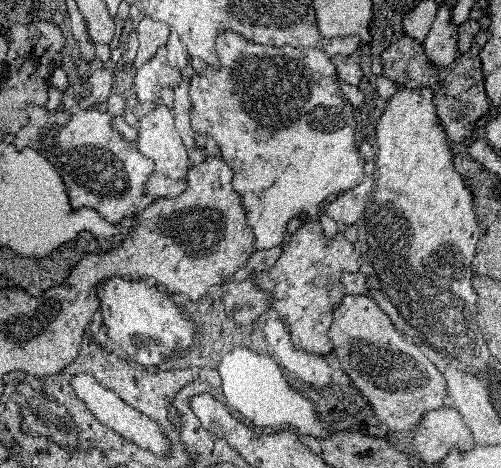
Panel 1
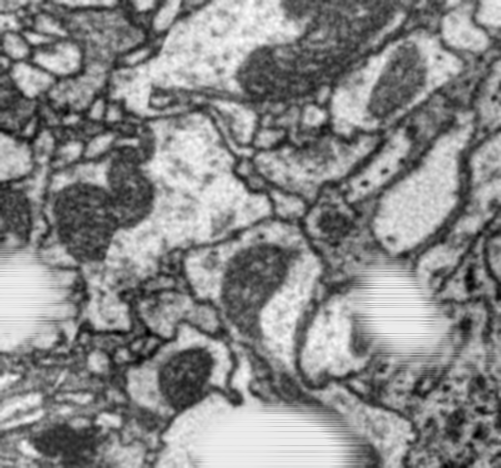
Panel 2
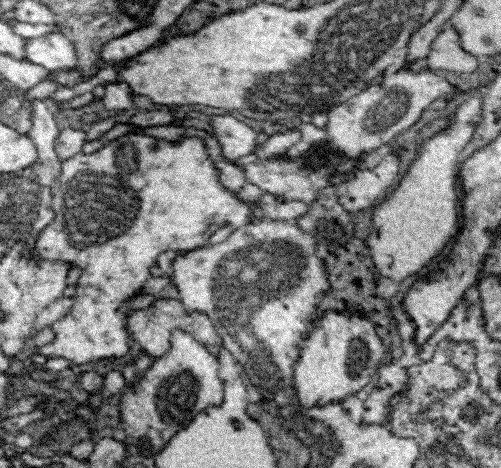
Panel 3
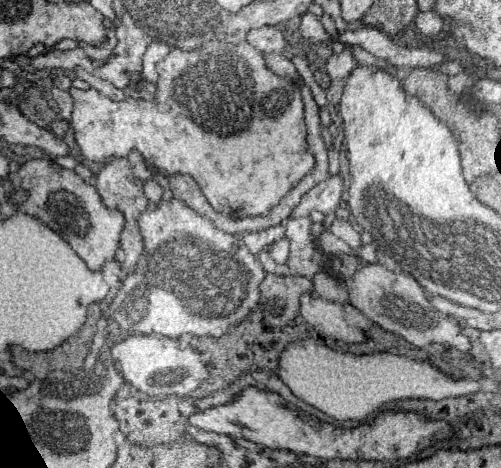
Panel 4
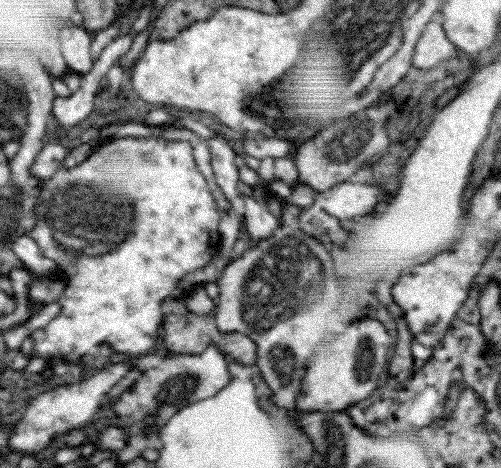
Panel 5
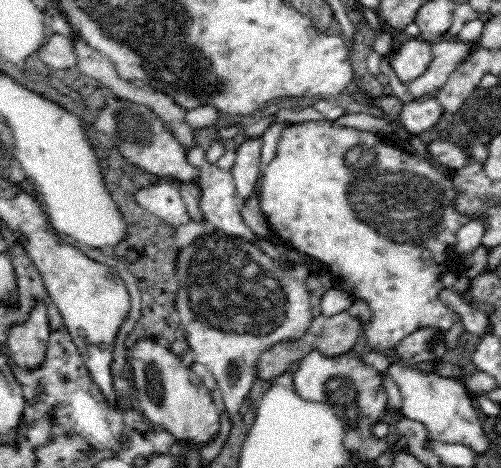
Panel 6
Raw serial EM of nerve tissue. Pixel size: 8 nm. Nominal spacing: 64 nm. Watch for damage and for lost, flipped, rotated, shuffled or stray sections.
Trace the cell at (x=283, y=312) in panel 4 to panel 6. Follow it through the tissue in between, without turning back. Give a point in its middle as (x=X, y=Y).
(x=189, y=193)

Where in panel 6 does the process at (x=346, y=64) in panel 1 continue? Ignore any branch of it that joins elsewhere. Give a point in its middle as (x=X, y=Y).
(x=449, y=154)

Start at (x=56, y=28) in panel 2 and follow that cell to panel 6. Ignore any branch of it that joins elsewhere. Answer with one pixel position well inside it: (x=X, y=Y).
(x=433, y=19)

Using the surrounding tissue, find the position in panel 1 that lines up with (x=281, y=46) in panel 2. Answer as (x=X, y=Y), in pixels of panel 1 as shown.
(x=410, y=249)

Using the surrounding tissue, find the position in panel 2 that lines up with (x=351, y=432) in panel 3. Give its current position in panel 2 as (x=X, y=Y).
(x=355, y=416)

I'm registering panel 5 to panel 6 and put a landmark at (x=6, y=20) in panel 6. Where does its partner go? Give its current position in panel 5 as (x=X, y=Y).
(x=479, y=10)

